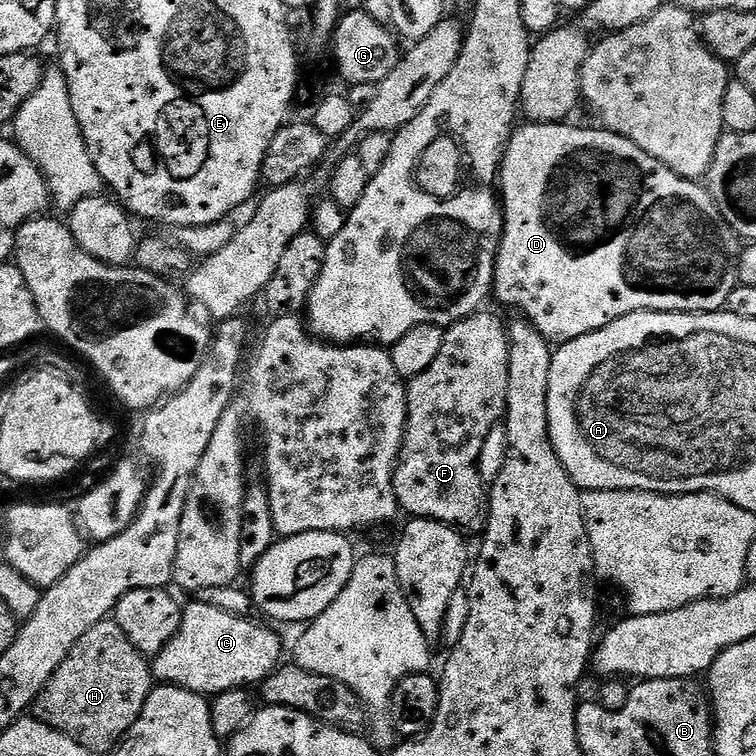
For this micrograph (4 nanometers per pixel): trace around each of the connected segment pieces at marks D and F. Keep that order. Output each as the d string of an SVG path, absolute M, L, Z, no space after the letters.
M524 122L524 125L522 124L513 131L511 138L508 140L508 145L504 151L504 160L500 163L500 171L498 173L498 192L502 197L502 235L498 240L496 276L492 279L492 287L494 289L494 296L497 296L506 307L517 308L520 311L517 313L527 320L528 323L533 324L544 335L545 340L549 342L563 342L565 340L573 340L574 338L582 338L594 330L602 330L610 322L614 322L623 316L628 316L632 312L718 312L727 305L730 294L735 290L737 284L740 283L742 241L740 235L730 226L730 222L726 222L726 218L722 218L722 210L718 210L714 198L708 193L707 187L703 183L687 180L684 176L674 174L674 170L670 170L662 162L658 162L658 158L646 154L646 150L642 150L625 136L607 131L600 126L595 126L596 128L575 128L572 122L561 122L559 124Z
M481 310L479 312L474 312L472 315L462 318L456 324L447 325L444 337L442 338L442 350L438 350L438 358L434 358L434 363L431 364L426 370L422 370L422 374L411 377L407 381L406 387L408 390L408 417L406 418L406 430L404 431L404 445L400 448L400 456L396 459L396 469L394 470L394 494L396 495L396 500L400 504L400 512L406 514L409 517L415 518L417 520L437 520L443 524L451 524L453 528L457 530L465 530L464 528L469 528L470 531L479 533L483 529L486 523L486 485L484 479L478 474L478 454L482 454L482 446L486 443L486 437L490 435L490 430L494 430L494 426L501 423L505 419L508 403L506 402L506 394L508 393L508 387L510 386L510 346L508 345L508 329L506 327L505 321L500 321L498 317L492 312L487 312L487 310Z

